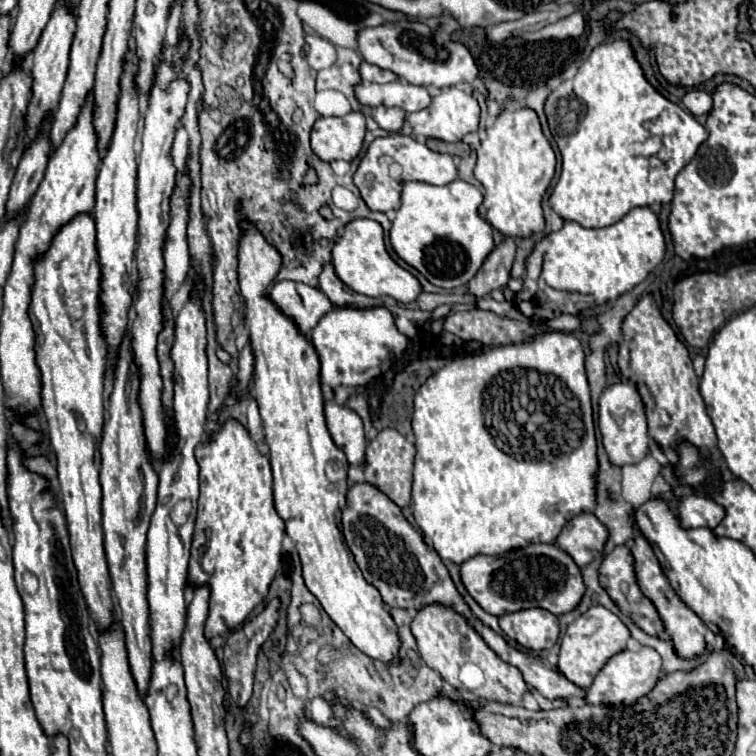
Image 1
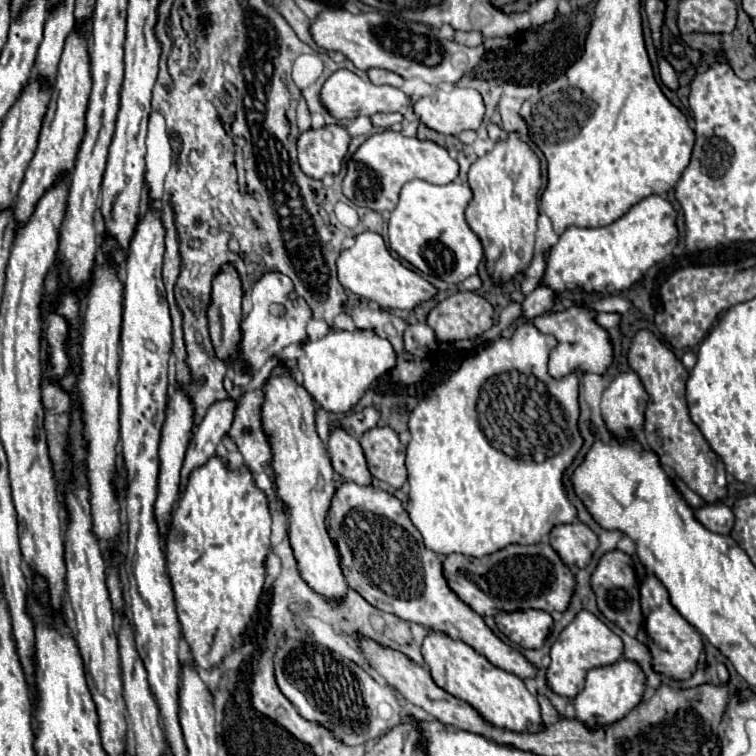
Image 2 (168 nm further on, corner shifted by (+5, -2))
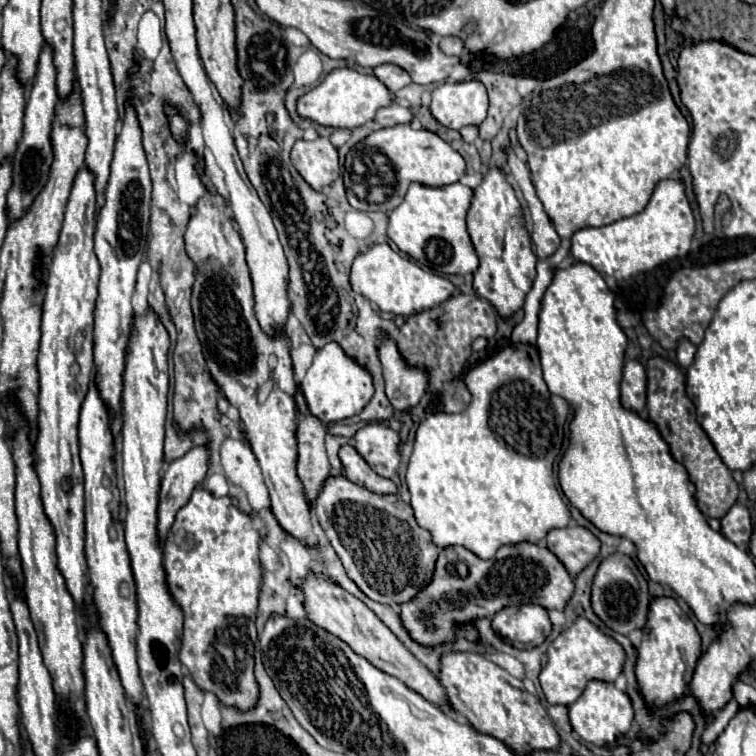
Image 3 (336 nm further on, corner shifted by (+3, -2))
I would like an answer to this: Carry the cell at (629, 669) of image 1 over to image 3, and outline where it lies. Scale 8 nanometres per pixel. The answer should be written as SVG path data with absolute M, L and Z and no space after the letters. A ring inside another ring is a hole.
M591 680L585 688L585 692L579 696L577 702L569 706L569 722L573 730L593 746L609 746L615 744L619 736L631 730L633 722L633 706L631 700L625 692L617 690L615 684L601 682L601 680Z

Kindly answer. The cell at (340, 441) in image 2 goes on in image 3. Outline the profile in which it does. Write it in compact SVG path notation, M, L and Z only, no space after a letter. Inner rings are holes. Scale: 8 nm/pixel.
M349 444L343 446L339 452L339 458L343 462L345 476L351 482L355 482L355 484L359 484L375 494L397 494L397 484L393 480L383 478L377 472L373 472L353 446L349 446Z

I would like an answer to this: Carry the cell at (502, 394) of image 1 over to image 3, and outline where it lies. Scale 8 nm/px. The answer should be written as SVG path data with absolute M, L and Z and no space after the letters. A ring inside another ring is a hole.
M511 344L507 348L503 348L501 352L497 352L493 358L477 364L473 370L467 372L465 376L465 384L473 396L471 404L459 412L459 414L431 414L427 416L417 430L417 442L413 446L413 454L409 458L409 468L407 468L407 486L411 492L411 506L415 510L415 518L417 524L425 530L429 530L433 542L439 548L445 546L465 546L471 552L475 552L481 558L493 558L495 552L499 550L499 546L505 544L517 544L517 542L533 542L537 544L539 540L543 540L547 536L549 530L553 528L565 528L571 520L569 508L567 504L561 500L557 488L555 488L555 480L553 480L553 462L555 456L561 452L561 444L563 444L563 428L565 428L565 420L567 420L567 412L569 412L569 404L565 404L565 400L561 400L559 396L553 396L547 390L547 384L541 376L541 362L539 362L539 354L537 348L529 346L529 344Z

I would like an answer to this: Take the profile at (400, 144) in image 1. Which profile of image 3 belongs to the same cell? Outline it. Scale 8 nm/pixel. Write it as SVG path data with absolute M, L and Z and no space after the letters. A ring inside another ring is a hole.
M399 124L397 128L381 128L377 132L371 132L365 140L355 144L347 154L347 174L343 174L343 178L347 200L353 208L363 212L391 212L403 202L411 182L441 188L459 182L459 178L465 174L465 168L463 156L435 132L429 132L425 128L413 130L409 124ZM359 170L369 172L359 178ZM359 180L363 180L367 186L365 198L359 198Z

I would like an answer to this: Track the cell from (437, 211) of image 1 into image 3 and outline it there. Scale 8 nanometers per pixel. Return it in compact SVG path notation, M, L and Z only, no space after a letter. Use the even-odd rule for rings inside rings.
M459 182L443 186L443 188L429 188L429 186L421 186L421 184L411 184L403 202L389 216L387 236L399 246L401 252L409 254L413 260L417 260L421 266L425 266L431 272L461 274L461 276L471 274L479 266L479 258L473 250L471 238L469 238L469 232L465 226L465 218L467 218L469 206L471 206L471 198L473 198L473 190L469 186L459 184Z

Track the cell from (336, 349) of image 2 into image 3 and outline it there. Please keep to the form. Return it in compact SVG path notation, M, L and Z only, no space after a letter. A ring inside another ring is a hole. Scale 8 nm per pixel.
M327 344L325 348L317 350L311 368L301 380L301 390L307 400L309 412L323 424L339 422L359 414L373 396L373 384L369 372L365 372L365 368L361 368L355 360L349 360L349 356L341 352L339 344Z

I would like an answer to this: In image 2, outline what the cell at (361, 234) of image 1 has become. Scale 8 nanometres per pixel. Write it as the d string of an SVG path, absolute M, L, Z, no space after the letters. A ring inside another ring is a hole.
M361 232L355 236L355 244L351 248L345 248L337 258L337 274L339 282L345 290L351 294L357 294L365 300L377 302L383 310L413 310L421 302L433 298L437 290L419 274L405 268L399 260L395 260L389 250L385 248L385 242L375 232Z

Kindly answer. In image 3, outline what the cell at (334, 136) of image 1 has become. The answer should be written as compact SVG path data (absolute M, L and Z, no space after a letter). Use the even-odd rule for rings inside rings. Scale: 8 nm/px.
M317 138L313 142L297 140L291 150L291 162L303 180L317 192L339 176L337 148L327 138Z

